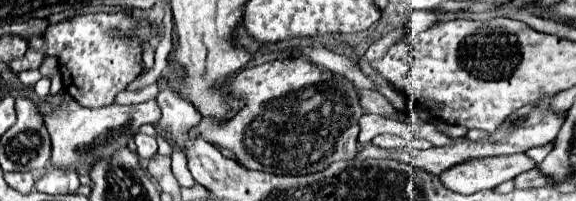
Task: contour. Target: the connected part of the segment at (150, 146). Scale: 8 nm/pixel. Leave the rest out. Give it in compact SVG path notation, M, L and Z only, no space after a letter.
M138 133L134 137L134 141L136 141L136 147L138 147L140 159L146 159L148 161L148 159L152 159L156 155L156 139L154 137L148 137L144 133Z

